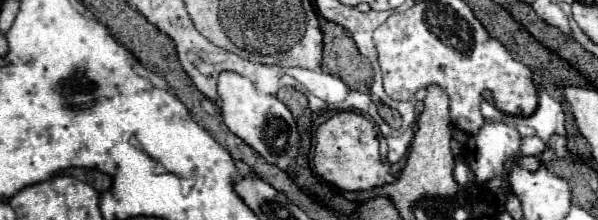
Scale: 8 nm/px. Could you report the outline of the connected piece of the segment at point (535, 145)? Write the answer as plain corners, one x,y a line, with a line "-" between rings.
530,136
530,138
524,138
522,140
522,146
520,146
520,152
518,156
520,158
526,158
526,156
540,156
544,152
544,142
538,138
538,136

